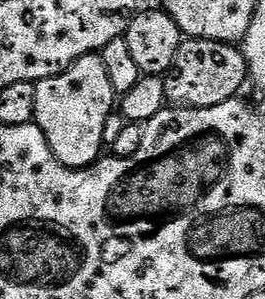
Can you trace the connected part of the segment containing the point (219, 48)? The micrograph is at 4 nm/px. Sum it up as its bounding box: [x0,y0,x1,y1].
[164,38,249,107]

